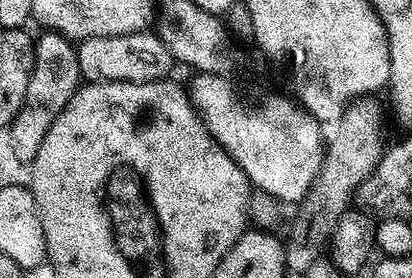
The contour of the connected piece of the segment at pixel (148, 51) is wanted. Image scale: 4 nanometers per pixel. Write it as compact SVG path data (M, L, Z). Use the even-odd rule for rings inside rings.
M137 32L135 34L123 34L122 36L94 36L83 39L76 46L78 56L78 68L81 79L85 83L90 82L158 82L169 77L168 74L174 67L172 53L166 48L166 44L155 33Z

